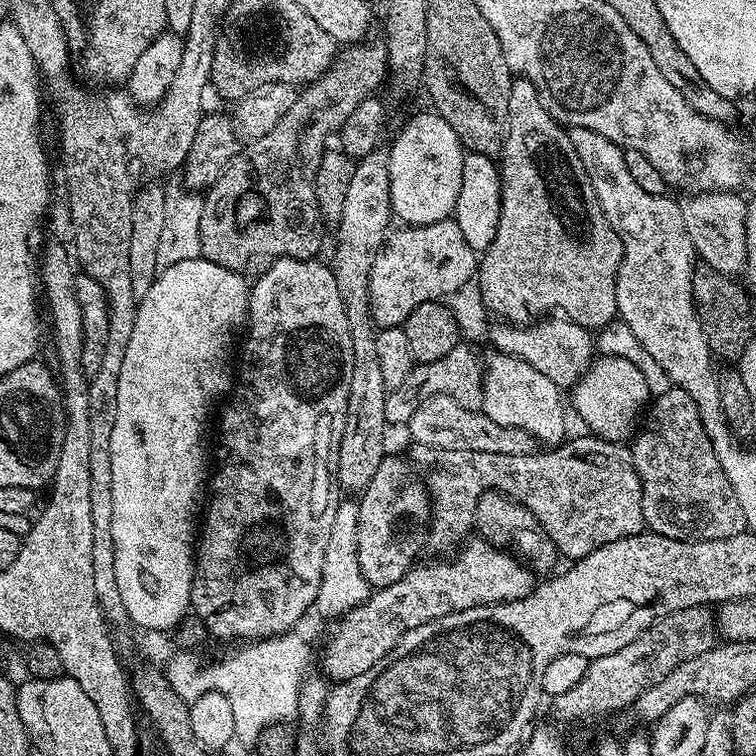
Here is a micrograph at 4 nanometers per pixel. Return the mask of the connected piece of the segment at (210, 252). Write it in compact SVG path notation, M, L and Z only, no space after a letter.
M383 43L349 44L341 47L327 72L307 85L297 95L294 106L278 118L274 130L262 138L245 143L237 151L228 168L207 189L201 218L201 250L205 260L214 262L231 272L259 274L265 272L275 260L286 257L311 260L320 248L320 207L316 204L314 182L322 154L329 147L328 135L339 133L341 126L358 110L363 100L369 99L385 83L388 75L387 50Z

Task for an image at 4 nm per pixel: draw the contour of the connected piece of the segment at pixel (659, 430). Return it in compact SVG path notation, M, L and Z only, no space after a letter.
M675 386L669 389L651 401L646 419L630 444L642 486L645 525L666 538L679 540L725 540L736 536L746 528L742 506L738 506L738 498L734 498L734 490L714 454L698 406L686 390Z

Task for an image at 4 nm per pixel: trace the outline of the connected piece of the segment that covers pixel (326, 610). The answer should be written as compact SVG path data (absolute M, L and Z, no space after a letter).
M341 499L336 505L334 523L330 525L330 538L326 542L326 558L322 558L322 582L318 586L315 611L324 616L343 617L345 612L362 606L374 589L362 578L358 566L358 503L355 499Z

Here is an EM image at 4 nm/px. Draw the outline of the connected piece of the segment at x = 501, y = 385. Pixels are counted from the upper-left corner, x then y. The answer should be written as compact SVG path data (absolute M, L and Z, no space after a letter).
M489 351L489 356L483 357L484 366L484 389L482 390L482 398L484 406L482 411L489 416L494 422L498 422L498 426L510 426L518 430L526 430L526 434L530 434L533 441L542 443L544 446L555 446L565 439L564 433L564 408L566 412L566 400L562 397L562 390L554 382L550 382L550 378L546 378L546 374L534 370L534 366L530 366L530 362L526 362L517 356L511 356L505 352Z

